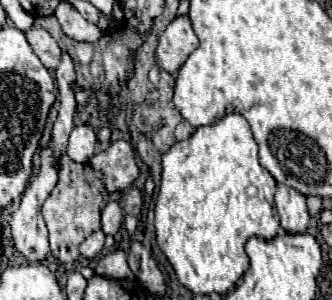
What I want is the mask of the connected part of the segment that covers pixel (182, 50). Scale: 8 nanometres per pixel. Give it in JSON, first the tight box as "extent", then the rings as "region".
{"extent":[156,16,198,74],"region":[[[188,16],[174,18],[162,32],[156,48],[156,62],[168,74],[176,74],[186,58],[196,50],[198,38],[190,26]]]}

